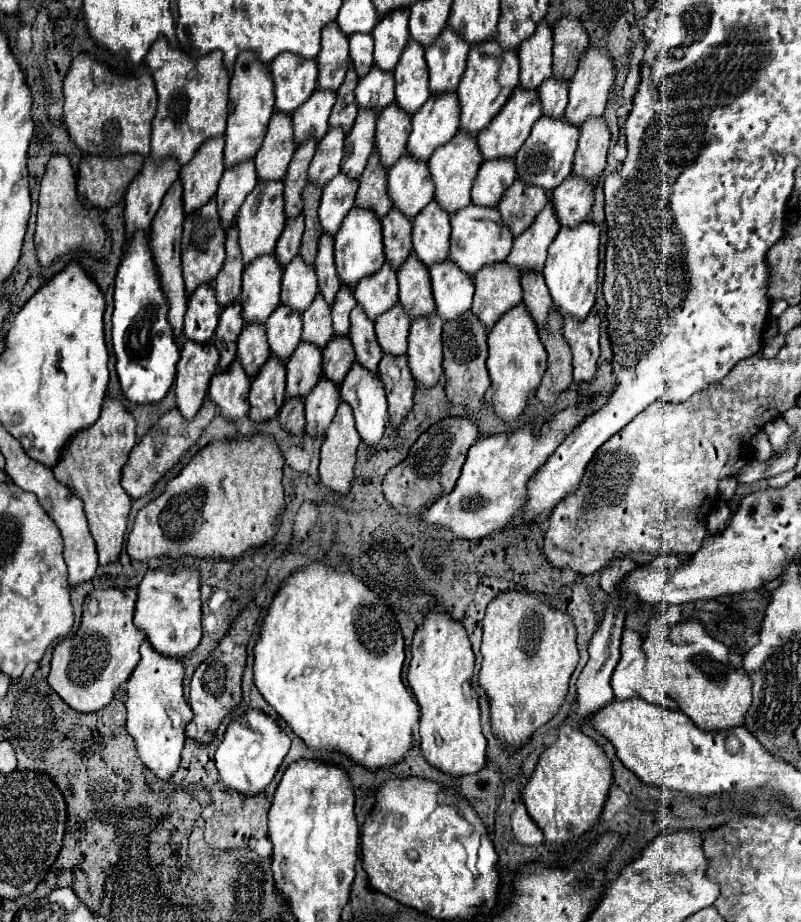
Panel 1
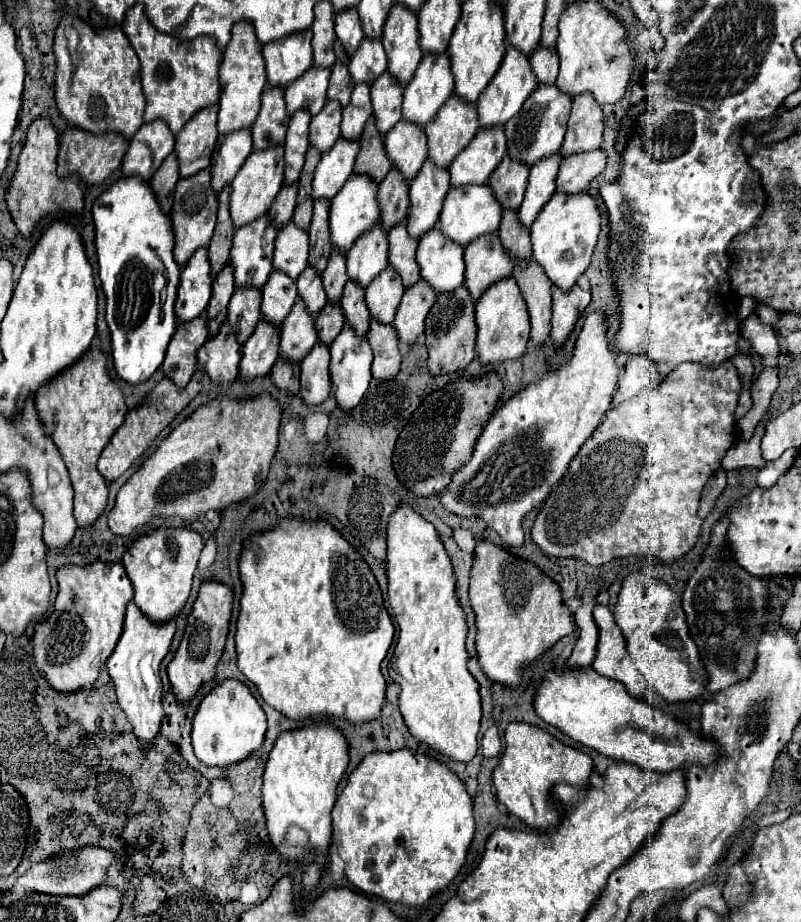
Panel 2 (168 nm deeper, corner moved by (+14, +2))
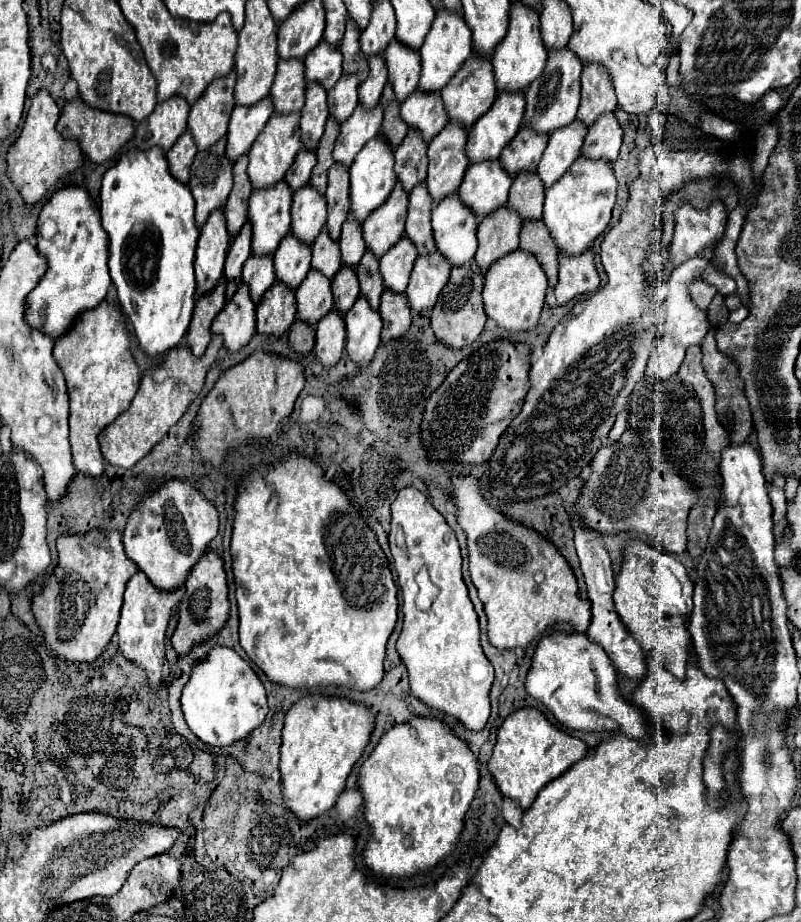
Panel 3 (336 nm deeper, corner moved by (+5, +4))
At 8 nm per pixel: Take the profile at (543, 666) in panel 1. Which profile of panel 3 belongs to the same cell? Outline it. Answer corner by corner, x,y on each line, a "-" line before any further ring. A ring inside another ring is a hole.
451,475
453,495
451,501
457,507
457,523
467,535
467,551
469,551
469,573
471,581
477,587
479,599
483,601
483,609
487,615
487,637
491,645
497,649
515,649
527,647
529,643
537,641
547,627
555,621
567,621
575,627
575,631
585,633
591,621
591,605
579,599
577,593
577,579
573,569
569,567
567,559
557,551
557,547
541,537
537,531
511,521
501,511
493,509
489,501
481,495
479,479
473,475

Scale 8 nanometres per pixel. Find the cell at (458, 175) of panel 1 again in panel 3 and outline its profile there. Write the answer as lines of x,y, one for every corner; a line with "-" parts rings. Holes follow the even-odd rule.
473,51
471,61
441,89
449,117
471,127
497,97
493,77
491,61
479,61

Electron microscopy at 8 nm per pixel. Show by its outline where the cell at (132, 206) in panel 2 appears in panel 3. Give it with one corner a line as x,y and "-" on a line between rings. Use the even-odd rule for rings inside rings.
151,147
151,151
133,149
123,153
117,163
105,171
99,193
99,207
103,227
109,233
109,271
119,293
121,309
133,323
141,349
147,355
165,353
181,343
195,307
193,261
199,237
199,227
195,225
193,217
195,199
191,197
187,185
171,175
165,151

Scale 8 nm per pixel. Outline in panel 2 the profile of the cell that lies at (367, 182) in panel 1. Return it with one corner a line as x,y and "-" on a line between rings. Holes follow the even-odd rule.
374,117
368,119
364,133
360,137
360,151
356,157
354,173
356,175
368,175
376,185
382,183
382,179
390,171
390,161
384,155
384,141
382,135
376,131

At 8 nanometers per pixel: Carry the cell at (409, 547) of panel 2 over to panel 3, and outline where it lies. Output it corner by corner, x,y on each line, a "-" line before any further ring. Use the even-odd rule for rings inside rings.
415,487
399,491
391,505
391,517
389,547
403,597
403,627
397,639
397,651
409,671
411,693
433,709
457,717
465,727
479,731
489,719
493,665
479,645
479,623
461,575
461,553
455,531
431,505
429,497
-
421,565
429,567
431,581
439,587
439,595
427,611
415,607
413,577

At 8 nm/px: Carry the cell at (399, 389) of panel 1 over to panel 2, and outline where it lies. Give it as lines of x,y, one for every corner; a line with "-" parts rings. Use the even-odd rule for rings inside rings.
376,319
370,323
368,331
368,343
374,353
372,363
372,377
374,379
392,379
398,375
402,355
400,355
400,343
398,335
392,325
382,325

